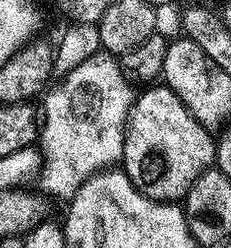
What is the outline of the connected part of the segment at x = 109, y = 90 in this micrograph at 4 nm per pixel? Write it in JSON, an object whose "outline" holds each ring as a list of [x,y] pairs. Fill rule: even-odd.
{"outline":[[[100,51],[48,90],[39,131],[42,154],[39,184],[49,194],[68,201],[90,176],[116,166],[124,158],[125,129],[135,98],[130,84],[120,60]]]}

